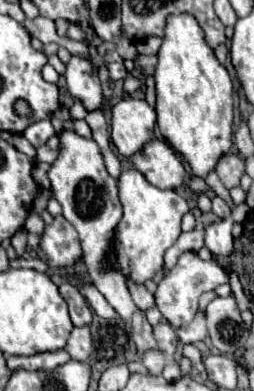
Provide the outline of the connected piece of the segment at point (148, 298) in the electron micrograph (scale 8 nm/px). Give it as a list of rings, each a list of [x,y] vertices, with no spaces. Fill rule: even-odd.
[[[128,284],[128,286],[130,286],[128,290],[130,290],[130,294],[132,294],[134,304],[136,304],[142,312],[154,308],[154,296],[146,290],[146,286],[142,286],[142,284],[136,284],[136,288],[132,288],[132,284]]]

